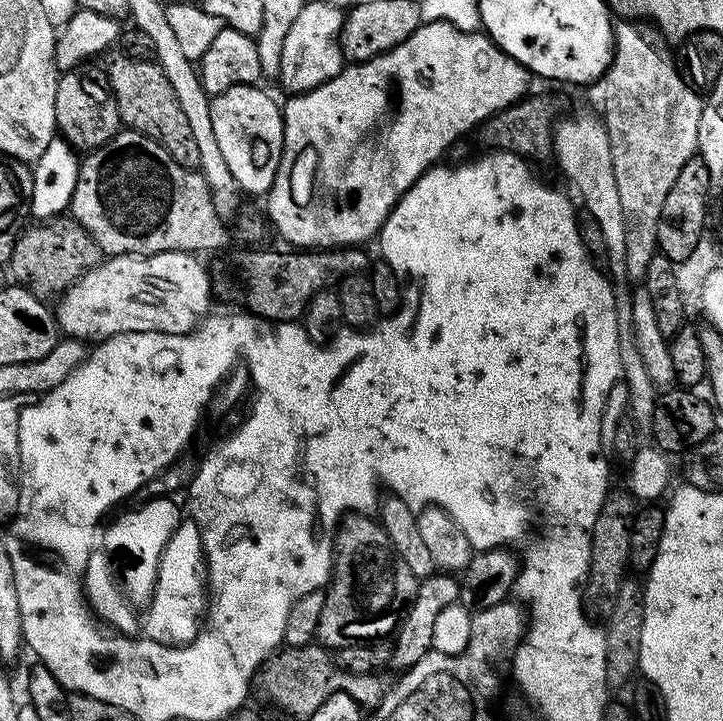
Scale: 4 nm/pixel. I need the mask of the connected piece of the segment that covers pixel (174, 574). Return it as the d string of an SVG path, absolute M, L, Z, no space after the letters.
M181 521L161 555L157 582L142 622L145 637L160 644L179 646L191 643L202 624L208 605L206 565L201 550L201 534L193 521Z

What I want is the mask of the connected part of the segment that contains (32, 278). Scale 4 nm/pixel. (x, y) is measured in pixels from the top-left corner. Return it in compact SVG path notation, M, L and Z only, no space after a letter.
M71 218L57 221L55 224L34 224L26 231L19 233L15 242L14 250L11 252L11 258L8 263L8 270L14 276L13 280L19 287L27 289L42 301L50 300L50 297L61 295L79 277L83 275L100 260L100 251L89 234L79 223Z

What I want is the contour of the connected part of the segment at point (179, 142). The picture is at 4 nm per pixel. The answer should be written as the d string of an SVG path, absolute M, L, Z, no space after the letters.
M131 54L116 56L112 60L112 65L107 65L106 79L112 89L112 95L116 97L116 102L120 106L121 121L129 129L155 138L182 167L197 167L199 152L191 134L190 124L175 96L174 87L170 86L158 63L151 59L138 60Z

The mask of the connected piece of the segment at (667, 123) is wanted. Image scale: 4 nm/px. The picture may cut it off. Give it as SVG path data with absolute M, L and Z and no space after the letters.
M625 20L626 22L615 25L614 28L614 57L611 66L607 69L599 80L595 81L590 87L585 89L586 98L589 102L587 104L598 116L600 116L604 125L607 128L607 136L610 138L611 160L614 166L615 181L618 184L618 194L621 199L622 212L625 214L625 234L626 234L626 250L628 257L628 272L640 272L652 260L652 255L657 255L658 245L656 239L658 238L658 226L660 225L660 218L662 206L666 202L666 195L674 183L678 180L678 175L682 172L682 168L686 162L697 157L698 148L698 126L701 125L702 114L704 113L703 97L699 94L697 89L694 89L683 76L679 70L677 61L676 64L672 58L671 52L668 50L669 41L661 30L650 22L644 20Z

